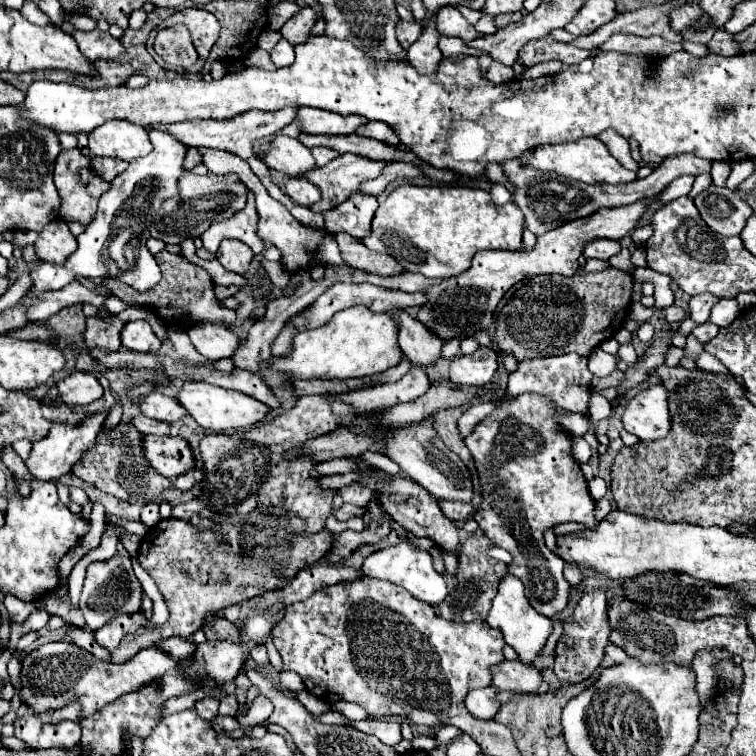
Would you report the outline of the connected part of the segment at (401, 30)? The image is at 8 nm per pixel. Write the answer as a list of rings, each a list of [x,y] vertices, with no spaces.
[[[398,22],[396,26],[396,36],[398,36],[398,42],[404,50],[408,50],[422,34],[422,26],[420,22]]]

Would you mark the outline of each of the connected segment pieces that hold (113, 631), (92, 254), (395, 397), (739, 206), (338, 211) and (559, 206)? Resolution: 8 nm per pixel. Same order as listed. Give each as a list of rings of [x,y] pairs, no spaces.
[[[136,612],[136,614],[122,614],[122,616],[116,616],[112,618],[112,622],[108,622],[106,626],[102,626],[100,630],[96,630],[96,640],[100,646],[104,646],[106,650],[116,650],[116,646],[120,644],[120,640],[126,636],[126,634],[132,634],[136,632],[138,628],[146,626],[146,618],[142,612]]]
[[[152,130],[150,142],[154,144],[154,150],[144,158],[134,158],[130,166],[118,174],[110,182],[110,188],[100,196],[96,218],[92,218],[86,230],[78,236],[78,250],[66,260],[66,264],[54,266],[40,260],[32,266],[32,294],[58,290],[76,278],[114,278],[138,292],[146,292],[160,282],[160,268],[146,248],[146,240],[150,238],[148,226],[152,222],[152,214],[156,212],[154,206],[162,206],[166,198],[176,196],[178,176],[184,172],[182,162],[186,146],[170,134],[158,130]]]
[[[412,366],[408,374],[392,384],[378,384],[366,390],[352,390],[350,394],[342,394],[342,400],[350,404],[358,414],[372,408],[392,408],[400,402],[412,402],[428,392],[432,380],[422,366]]]
[[[708,186],[702,190],[694,204],[702,220],[722,236],[736,236],[742,232],[746,220],[752,216],[752,208],[730,188]]]
[[[360,190],[352,192],[346,202],[324,214],[326,230],[330,234],[350,232],[354,238],[366,238],[370,234],[370,222],[378,208],[378,200]]]
[[[532,152],[524,154],[522,158],[508,160],[502,164],[502,170],[516,188],[514,204],[518,204],[518,208],[524,212],[526,228],[530,232],[534,232],[536,236],[546,234],[548,230],[554,230],[554,228],[562,226],[564,222],[590,216],[602,206],[608,206],[608,208],[624,206],[624,204],[632,204],[636,200],[642,200],[646,196],[654,196],[654,194],[662,192],[674,178],[684,176],[684,174],[692,174],[692,176],[706,174],[706,172],[710,172],[710,166],[712,166],[712,162],[696,158],[692,154],[680,154],[680,156],[666,158],[658,168],[654,168],[654,172],[648,178],[634,180],[634,182],[620,184],[620,186],[604,186],[604,184],[590,186],[584,182],[572,182],[566,178],[560,178],[558,174],[552,174],[552,172],[540,172],[540,170],[528,166],[530,156],[532,156]]]

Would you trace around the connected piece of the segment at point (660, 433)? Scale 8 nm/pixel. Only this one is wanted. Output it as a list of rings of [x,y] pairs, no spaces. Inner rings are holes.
[[[648,386],[628,400],[622,422],[624,428],[636,434],[642,442],[664,438],[670,432],[668,402],[664,386]]]

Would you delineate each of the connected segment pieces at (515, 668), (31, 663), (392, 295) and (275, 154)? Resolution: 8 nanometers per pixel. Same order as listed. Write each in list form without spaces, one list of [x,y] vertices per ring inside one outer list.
[[[504,660],[492,666],[492,686],[518,694],[534,694],[544,684],[542,674],[534,666],[524,666],[518,660]]]
[[[52,642],[38,646],[30,654],[20,658],[20,664],[22,664],[20,700],[28,704],[36,714],[64,708],[70,702],[80,702],[84,716],[98,712],[106,704],[120,698],[122,694],[134,692],[140,686],[148,684],[150,680],[160,678],[178,668],[178,662],[174,662],[168,654],[164,654],[158,648],[140,650],[140,654],[132,656],[132,662],[116,666],[112,662],[102,662],[94,658],[90,652],[78,648],[72,642]]]
[[[334,284],[330,286],[312,306],[308,306],[304,312],[296,314],[290,318],[290,322],[298,328],[298,330],[310,330],[310,328],[318,328],[322,324],[326,324],[336,312],[350,308],[354,304],[364,304],[368,308],[372,308],[374,312],[390,312],[394,308],[412,308],[412,306],[422,306],[426,302],[426,294],[418,292],[418,294],[408,294],[408,292],[400,292],[400,290],[388,290],[388,288],[380,288],[374,284]]]
[[[278,134],[272,140],[268,154],[260,154],[260,156],[268,168],[288,176],[302,176],[308,170],[316,168],[310,148],[300,144],[296,138],[288,138],[282,134]]]

